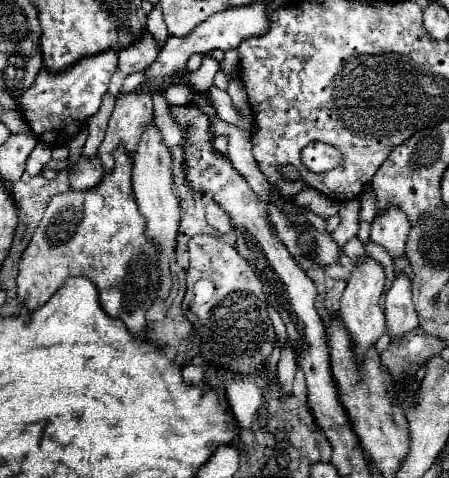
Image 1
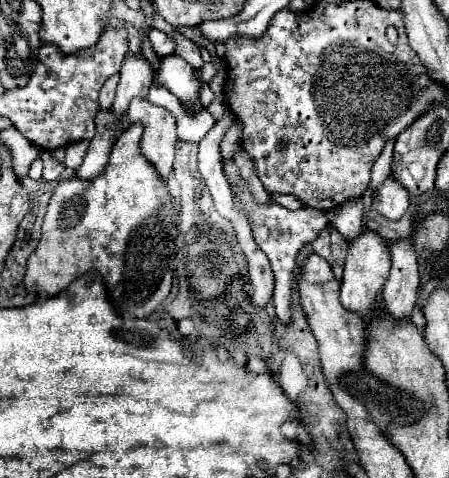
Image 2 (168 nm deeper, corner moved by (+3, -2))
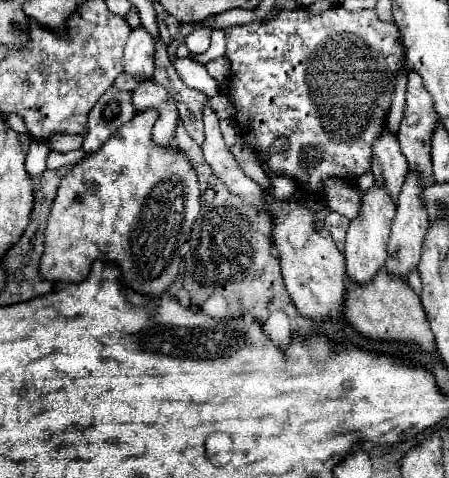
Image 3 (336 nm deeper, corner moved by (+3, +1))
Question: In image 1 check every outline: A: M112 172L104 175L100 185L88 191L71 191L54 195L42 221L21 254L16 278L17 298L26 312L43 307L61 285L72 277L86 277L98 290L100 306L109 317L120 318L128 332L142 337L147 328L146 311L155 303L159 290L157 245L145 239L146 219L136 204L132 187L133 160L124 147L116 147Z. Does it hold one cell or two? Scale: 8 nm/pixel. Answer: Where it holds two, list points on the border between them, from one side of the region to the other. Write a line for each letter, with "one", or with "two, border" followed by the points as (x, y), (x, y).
A: one

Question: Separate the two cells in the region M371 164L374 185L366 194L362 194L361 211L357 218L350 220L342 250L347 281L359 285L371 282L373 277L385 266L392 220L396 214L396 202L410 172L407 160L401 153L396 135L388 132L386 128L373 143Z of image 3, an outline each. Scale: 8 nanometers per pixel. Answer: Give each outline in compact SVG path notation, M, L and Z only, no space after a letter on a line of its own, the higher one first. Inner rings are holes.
M386 128L373 143L371 164L374 183L385 187L390 200L396 203L410 171L407 160L401 153L396 135L388 132Z
M374 183L373 187L362 194L361 211L357 218L350 220L342 253L346 265L347 281L355 284L368 284L383 269L388 256L387 245L390 240L392 220L396 214L396 203L390 200L385 187Z

